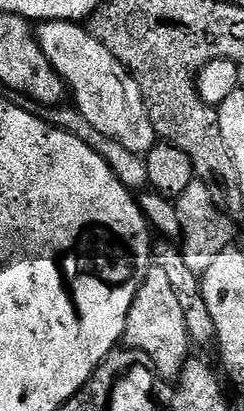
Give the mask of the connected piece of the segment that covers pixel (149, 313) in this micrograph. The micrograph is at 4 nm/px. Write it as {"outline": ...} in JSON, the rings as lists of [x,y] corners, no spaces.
{"outline":[[[151,266],[140,290],[136,290],[132,310],[128,310],[124,344],[129,349],[142,351],[147,361],[154,363],[154,368],[160,375],[172,378],[179,375],[191,355],[192,341],[188,334],[186,311],[176,299],[176,290],[172,290],[168,274],[156,266]]]}

